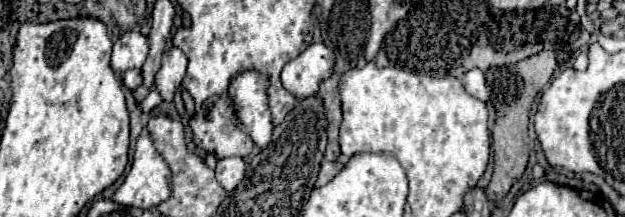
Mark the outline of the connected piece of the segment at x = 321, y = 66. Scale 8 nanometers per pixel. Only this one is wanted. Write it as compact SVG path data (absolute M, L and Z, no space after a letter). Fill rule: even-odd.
M311 43L299 57L283 67L281 83L297 99L317 95L321 81L333 75L335 55L323 43Z

